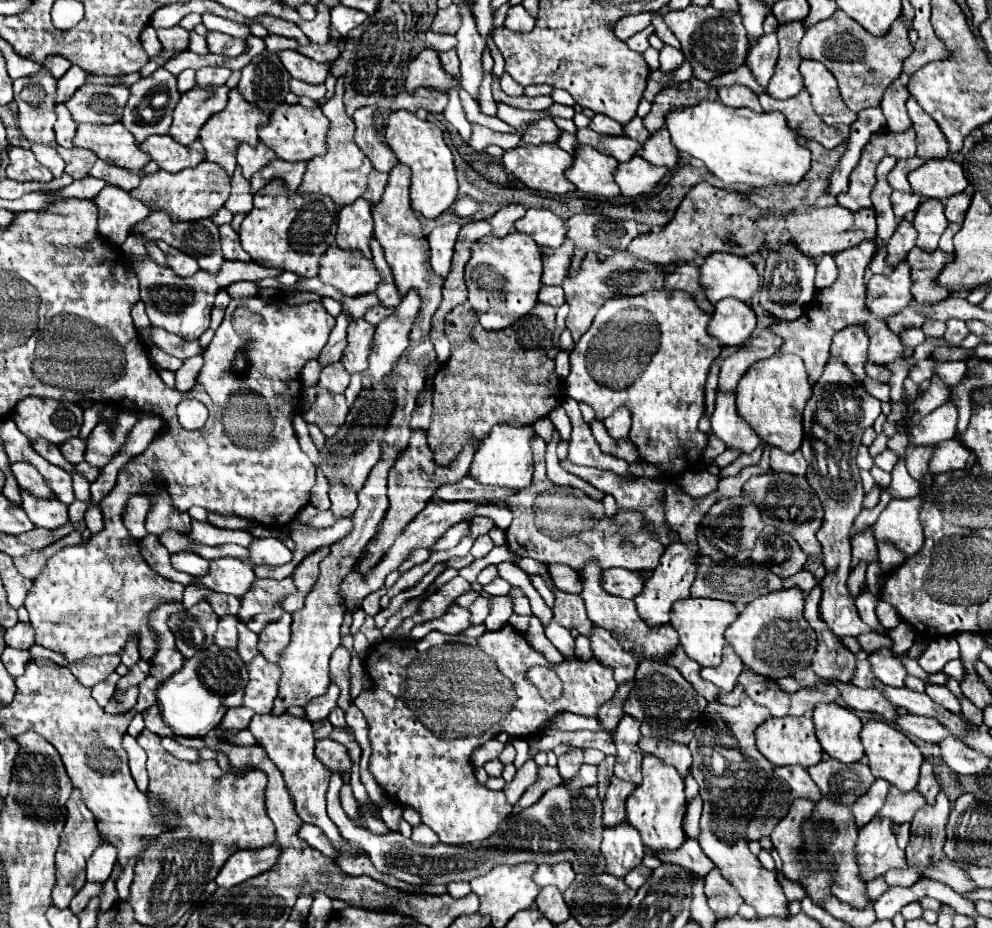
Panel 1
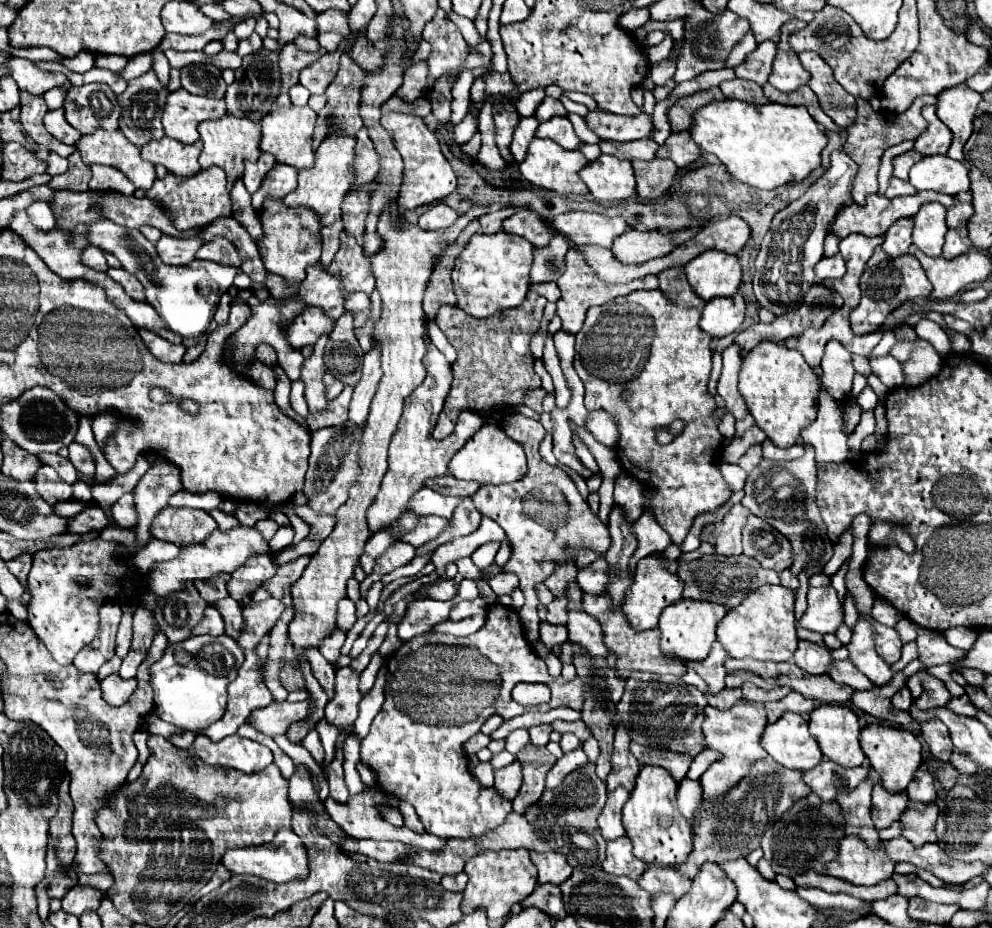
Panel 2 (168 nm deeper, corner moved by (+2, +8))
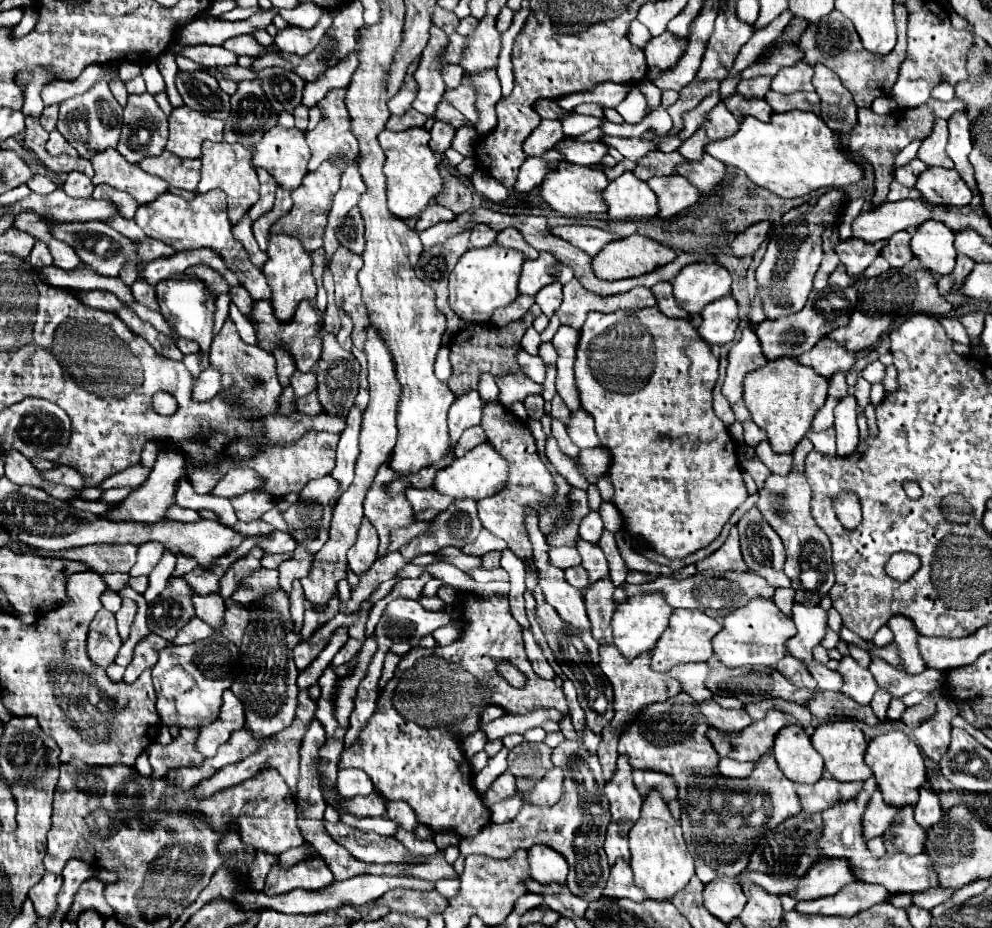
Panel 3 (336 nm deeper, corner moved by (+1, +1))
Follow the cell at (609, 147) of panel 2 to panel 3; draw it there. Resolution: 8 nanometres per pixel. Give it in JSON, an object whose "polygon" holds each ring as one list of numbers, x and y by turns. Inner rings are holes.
{"polygon":[[660,150,650,152,648,156,644,156,642,160,638,160,638,168,634,170,634,174,640,180,650,180,654,176,672,176,676,174,676,166,686,162,686,158,682,158,682,154,672,152,672,154,664,154]]}

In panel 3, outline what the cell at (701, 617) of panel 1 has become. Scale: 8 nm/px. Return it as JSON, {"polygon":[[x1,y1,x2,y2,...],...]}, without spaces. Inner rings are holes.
{"polygon":[[674,610,670,616,670,626,656,642,656,648,652,650,652,662,650,668,654,672,668,672,676,664,694,664,694,662,706,662,712,656,712,638,720,632,720,622,706,616,700,610]]}

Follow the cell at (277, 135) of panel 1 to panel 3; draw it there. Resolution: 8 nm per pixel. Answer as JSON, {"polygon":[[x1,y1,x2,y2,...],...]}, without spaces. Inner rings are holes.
{"polygon":[[274,126,256,144,252,164,254,168,264,168,274,176,278,186,294,190,306,176,306,166,310,160,310,150,304,140,304,132,296,128]]}

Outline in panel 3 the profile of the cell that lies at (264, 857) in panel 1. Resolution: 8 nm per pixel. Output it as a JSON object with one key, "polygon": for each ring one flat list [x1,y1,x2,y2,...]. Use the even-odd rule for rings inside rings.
{"polygon":[[308,858,298,862,298,866,284,868,280,862,276,862,266,878,266,884,272,888,264,888,264,894,284,894,296,888,302,890,322,890,334,882,334,874,326,866,322,858]]}

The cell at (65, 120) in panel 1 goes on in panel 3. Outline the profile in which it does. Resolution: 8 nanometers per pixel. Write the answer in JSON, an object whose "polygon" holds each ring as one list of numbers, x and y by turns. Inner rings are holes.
{"polygon":[[52,130,52,132,50,132,50,138,48,138,48,142,46,142,46,152,52,154,52,156,58,156,58,154,78,156,78,152,64,140,64,136,62,136,58,130]]}

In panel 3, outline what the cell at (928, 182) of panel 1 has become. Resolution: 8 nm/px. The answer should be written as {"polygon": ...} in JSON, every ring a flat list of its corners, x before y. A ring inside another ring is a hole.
{"polygon":[[926,168,920,174,916,188,926,202,938,206,968,206,972,200,972,192,956,170]]}

